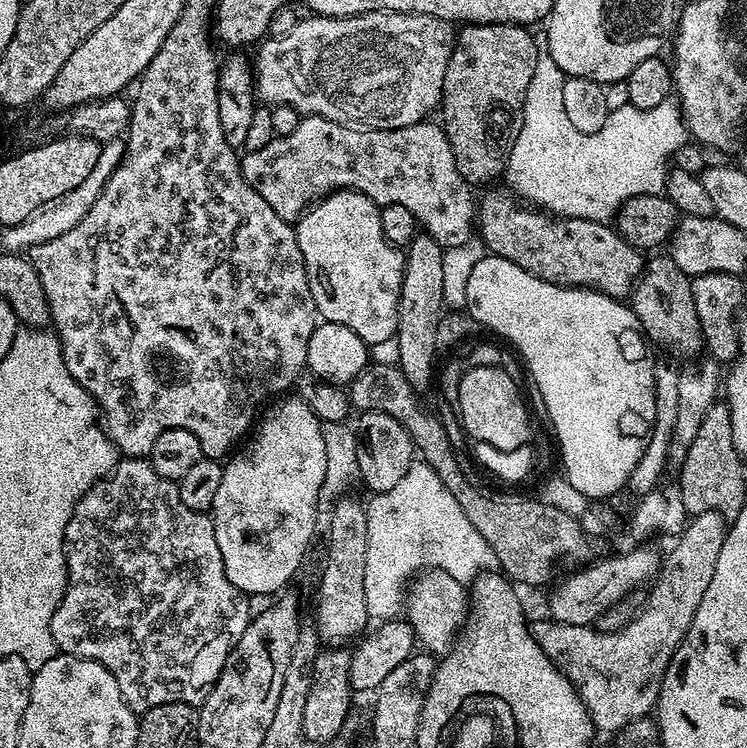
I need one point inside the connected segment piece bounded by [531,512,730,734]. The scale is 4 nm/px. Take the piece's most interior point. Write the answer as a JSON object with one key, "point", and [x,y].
{"point":[617,674]}

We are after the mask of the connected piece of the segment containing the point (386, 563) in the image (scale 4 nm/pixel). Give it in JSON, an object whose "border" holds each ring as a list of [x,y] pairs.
{"border":[[[413,462],[410,466],[410,470],[406,470],[406,475],[404,475],[391,490],[377,492],[371,499],[372,501],[369,499],[366,504],[368,513],[366,514],[366,579],[364,586],[366,586],[366,610],[373,621],[383,622],[385,620],[395,620],[401,615],[402,605],[406,600],[406,585],[413,578],[419,576],[421,572],[427,572],[429,570],[445,572],[446,574],[450,574],[450,578],[454,578],[460,584],[468,586],[481,574],[487,573],[489,569],[491,569],[488,567],[493,567],[494,559],[490,546],[486,540],[474,530],[474,526],[470,524],[469,519],[467,519],[462,512],[462,507],[458,504],[457,499],[455,499],[447,490],[446,486],[443,485],[442,478],[438,478],[438,474],[434,474],[434,470],[430,470],[428,464]]]}

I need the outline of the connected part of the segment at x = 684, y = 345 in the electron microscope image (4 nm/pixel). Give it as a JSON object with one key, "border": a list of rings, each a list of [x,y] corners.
{"border":[[[670,255],[656,256],[645,263],[639,280],[632,286],[630,307],[638,318],[640,329],[653,345],[665,344],[673,352],[673,357],[692,356],[701,351],[702,337],[698,310],[694,310],[692,280],[678,268]]]}

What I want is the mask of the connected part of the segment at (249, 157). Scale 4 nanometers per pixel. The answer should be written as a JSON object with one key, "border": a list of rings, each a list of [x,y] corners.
{"border":[[[304,116],[295,127],[294,134],[276,136],[269,144],[262,146],[262,150],[245,151],[240,156],[240,169],[248,185],[258,190],[258,194],[270,202],[270,210],[274,210],[274,214],[283,220],[295,221],[316,201],[332,192],[360,192],[377,206],[406,206],[406,210],[414,214],[417,225],[434,238],[434,242],[438,242],[441,248],[457,248],[473,239],[478,204],[475,199],[472,201],[473,185],[466,183],[462,174],[458,174],[454,150],[450,150],[450,142],[443,127],[439,123],[428,123],[411,124],[405,128],[361,130],[355,126],[330,122],[321,116]]]}

